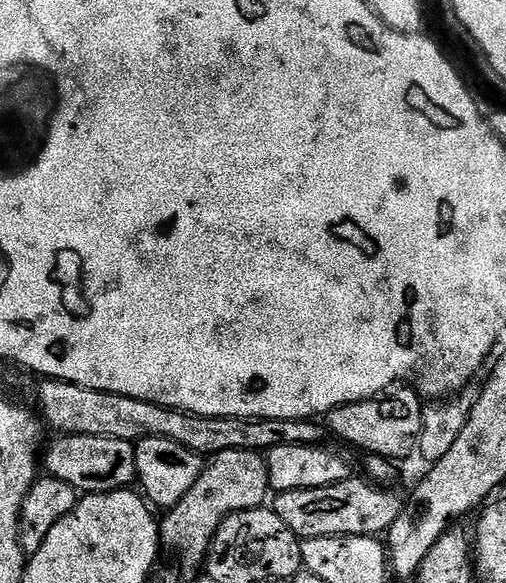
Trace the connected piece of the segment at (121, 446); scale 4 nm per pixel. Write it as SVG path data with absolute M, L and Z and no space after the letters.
M60 434L52 445L49 443L42 452L42 468L62 482L70 482L77 493L113 492L119 488L131 489L137 483L136 445L122 438L102 438L101 436L69 436Z

